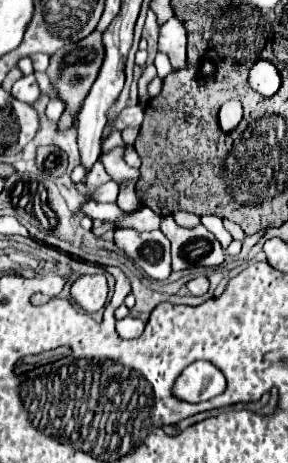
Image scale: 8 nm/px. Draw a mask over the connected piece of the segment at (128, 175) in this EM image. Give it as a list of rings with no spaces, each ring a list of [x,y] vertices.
[[[114,149],[110,153],[104,153],[102,155],[102,163],[106,167],[106,173],[118,183],[126,183],[126,181],[138,181],[140,177],[140,171],[138,169],[132,169],[128,167],[124,161],[122,161],[122,151],[120,149]]]

